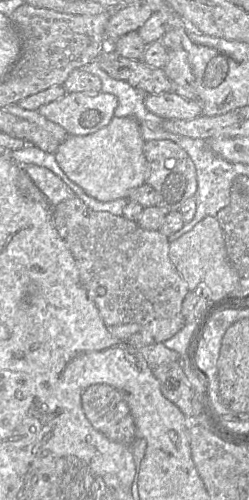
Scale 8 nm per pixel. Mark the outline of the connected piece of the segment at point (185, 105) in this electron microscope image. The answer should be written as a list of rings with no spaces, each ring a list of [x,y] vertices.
[[[175,92],[147,95],[144,105],[148,111],[164,120],[191,120],[202,115],[200,102],[184,99]]]

